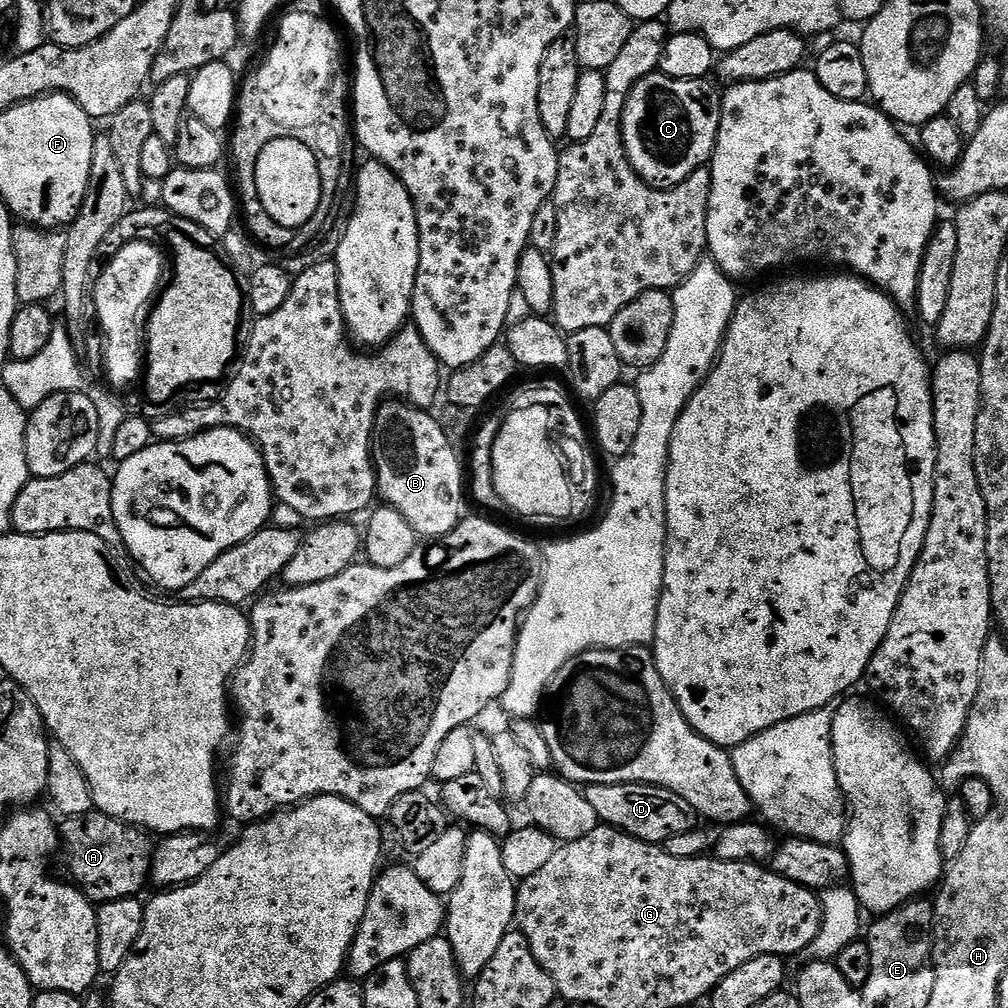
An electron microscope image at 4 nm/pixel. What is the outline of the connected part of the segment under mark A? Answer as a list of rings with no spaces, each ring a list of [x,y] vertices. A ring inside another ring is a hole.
[[[95,810],[78,818],[66,818],[60,826],[60,850],[68,855],[71,881],[93,904],[121,900],[127,896],[139,897],[144,883],[152,875],[153,841],[149,833],[133,824],[123,824]]]

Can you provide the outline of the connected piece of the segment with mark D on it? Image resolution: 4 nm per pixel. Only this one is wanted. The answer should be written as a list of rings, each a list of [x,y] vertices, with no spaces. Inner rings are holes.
[[[590,784],[583,794],[594,808],[594,814],[598,814],[601,825],[621,828],[648,844],[663,845],[674,834],[686,834],[698,824],[696,811],[686,798],[678,798],[678,794],[653,784]]]

